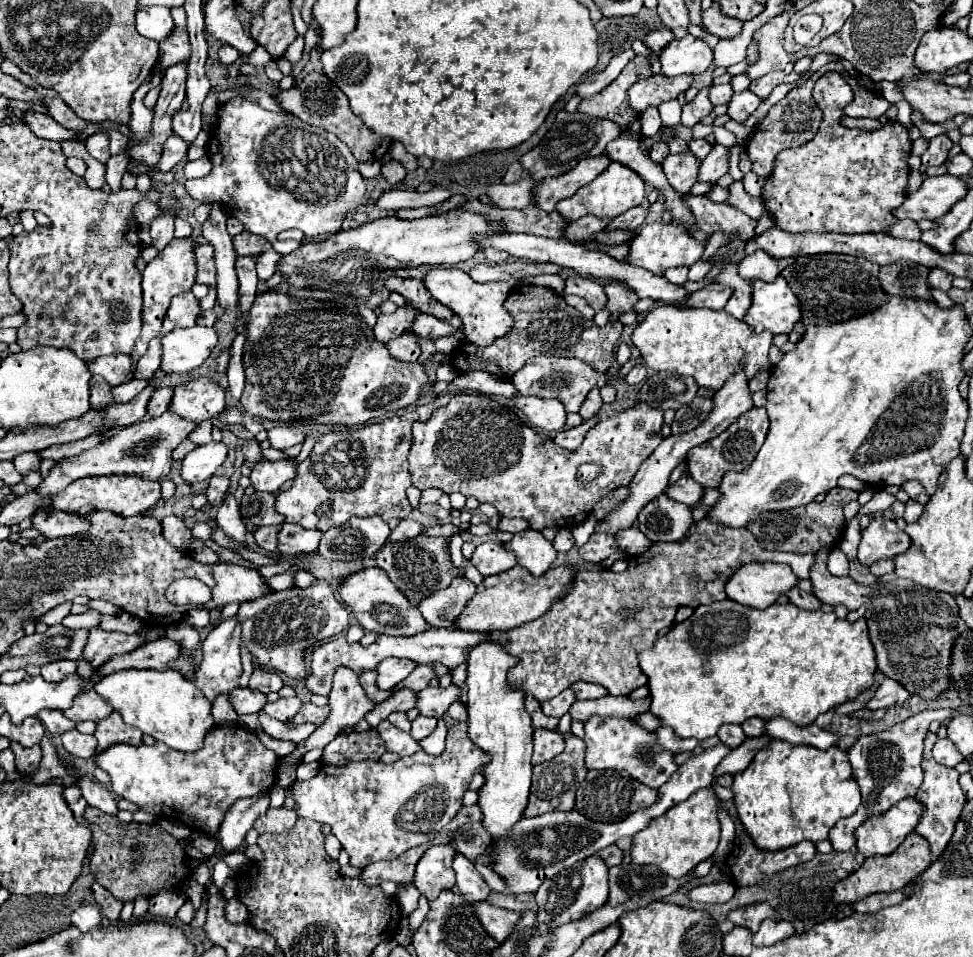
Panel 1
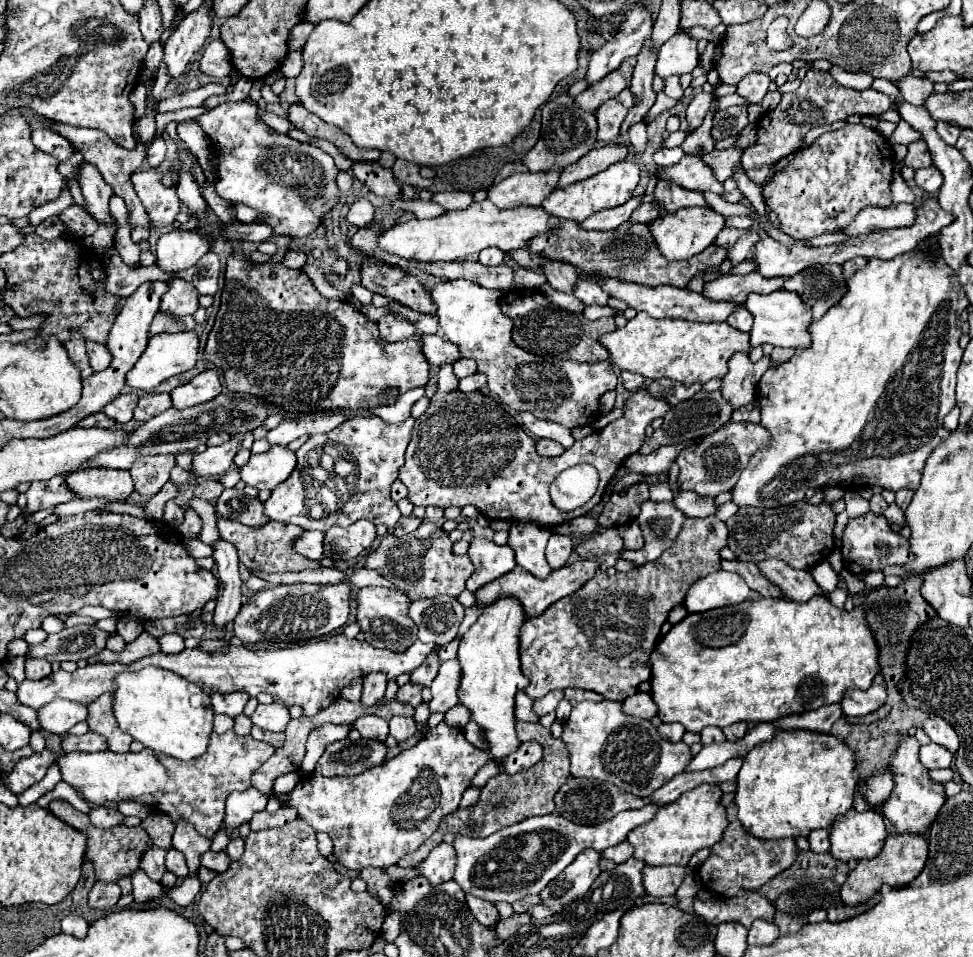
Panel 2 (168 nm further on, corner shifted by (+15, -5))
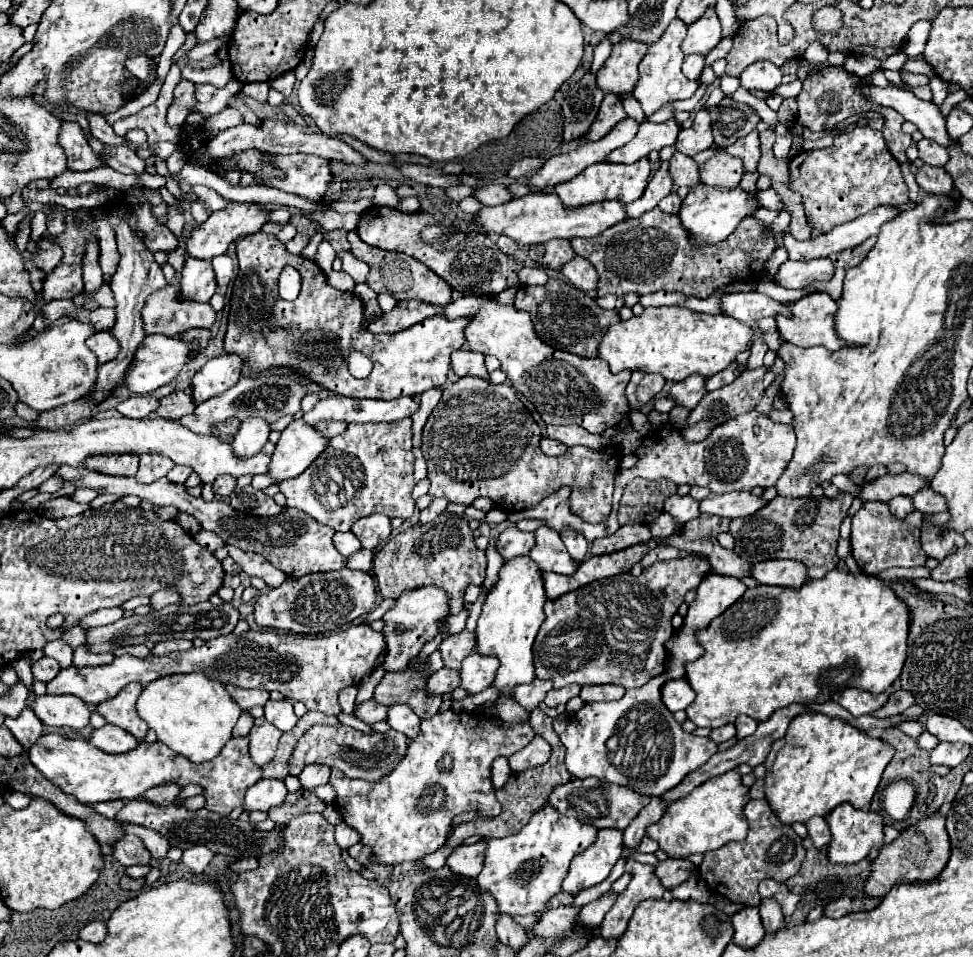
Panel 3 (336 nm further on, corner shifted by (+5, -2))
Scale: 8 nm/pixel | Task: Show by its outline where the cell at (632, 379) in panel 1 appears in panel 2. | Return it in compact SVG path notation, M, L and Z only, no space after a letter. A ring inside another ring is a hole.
M622 372L622 384L624 384L624 388L626 388L626 390L638 390L638 388L642 388L642 386L644 386L644 382L646 382L646 378L644 378L644 376L640 376L640 374Z

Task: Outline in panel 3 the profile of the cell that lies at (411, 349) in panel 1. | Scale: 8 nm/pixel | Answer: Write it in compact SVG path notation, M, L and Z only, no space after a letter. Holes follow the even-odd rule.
M398 301L398 305L368 325L370 333L398 333L438 313L438 307L422 301Z

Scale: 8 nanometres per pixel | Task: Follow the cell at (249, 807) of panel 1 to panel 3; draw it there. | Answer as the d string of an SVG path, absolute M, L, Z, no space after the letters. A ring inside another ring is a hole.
M260 779L256 785L252 785L246 791L244 797L244 811L252 813L252 811L268 811L276 805L282 805L284 797L286 797L286 787L284 781L278 779Z

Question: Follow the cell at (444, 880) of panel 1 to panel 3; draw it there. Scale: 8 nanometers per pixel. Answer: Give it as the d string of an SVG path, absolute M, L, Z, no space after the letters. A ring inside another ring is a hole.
M478 841L474 845L458 845L446 859L446 865L456 875L478 877L478 873L482 871L482 861L484 861L484 841Z

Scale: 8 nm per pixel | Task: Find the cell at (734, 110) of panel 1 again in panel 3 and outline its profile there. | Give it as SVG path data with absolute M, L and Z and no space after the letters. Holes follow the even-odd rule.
M724 97L716 107L710 109L712 115L712 129L714 129L714 143L718 147L728 147L736 139L748 135L760 115L746 103L738 103L732 97Z

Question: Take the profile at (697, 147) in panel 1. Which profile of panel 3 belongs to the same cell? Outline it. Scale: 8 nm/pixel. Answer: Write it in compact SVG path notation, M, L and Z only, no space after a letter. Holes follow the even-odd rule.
M722 75L720 77L720 89L726 93L726 97L732 97L734 91L738 91L740 87L740 79L738 77L730 77L730 75Z

